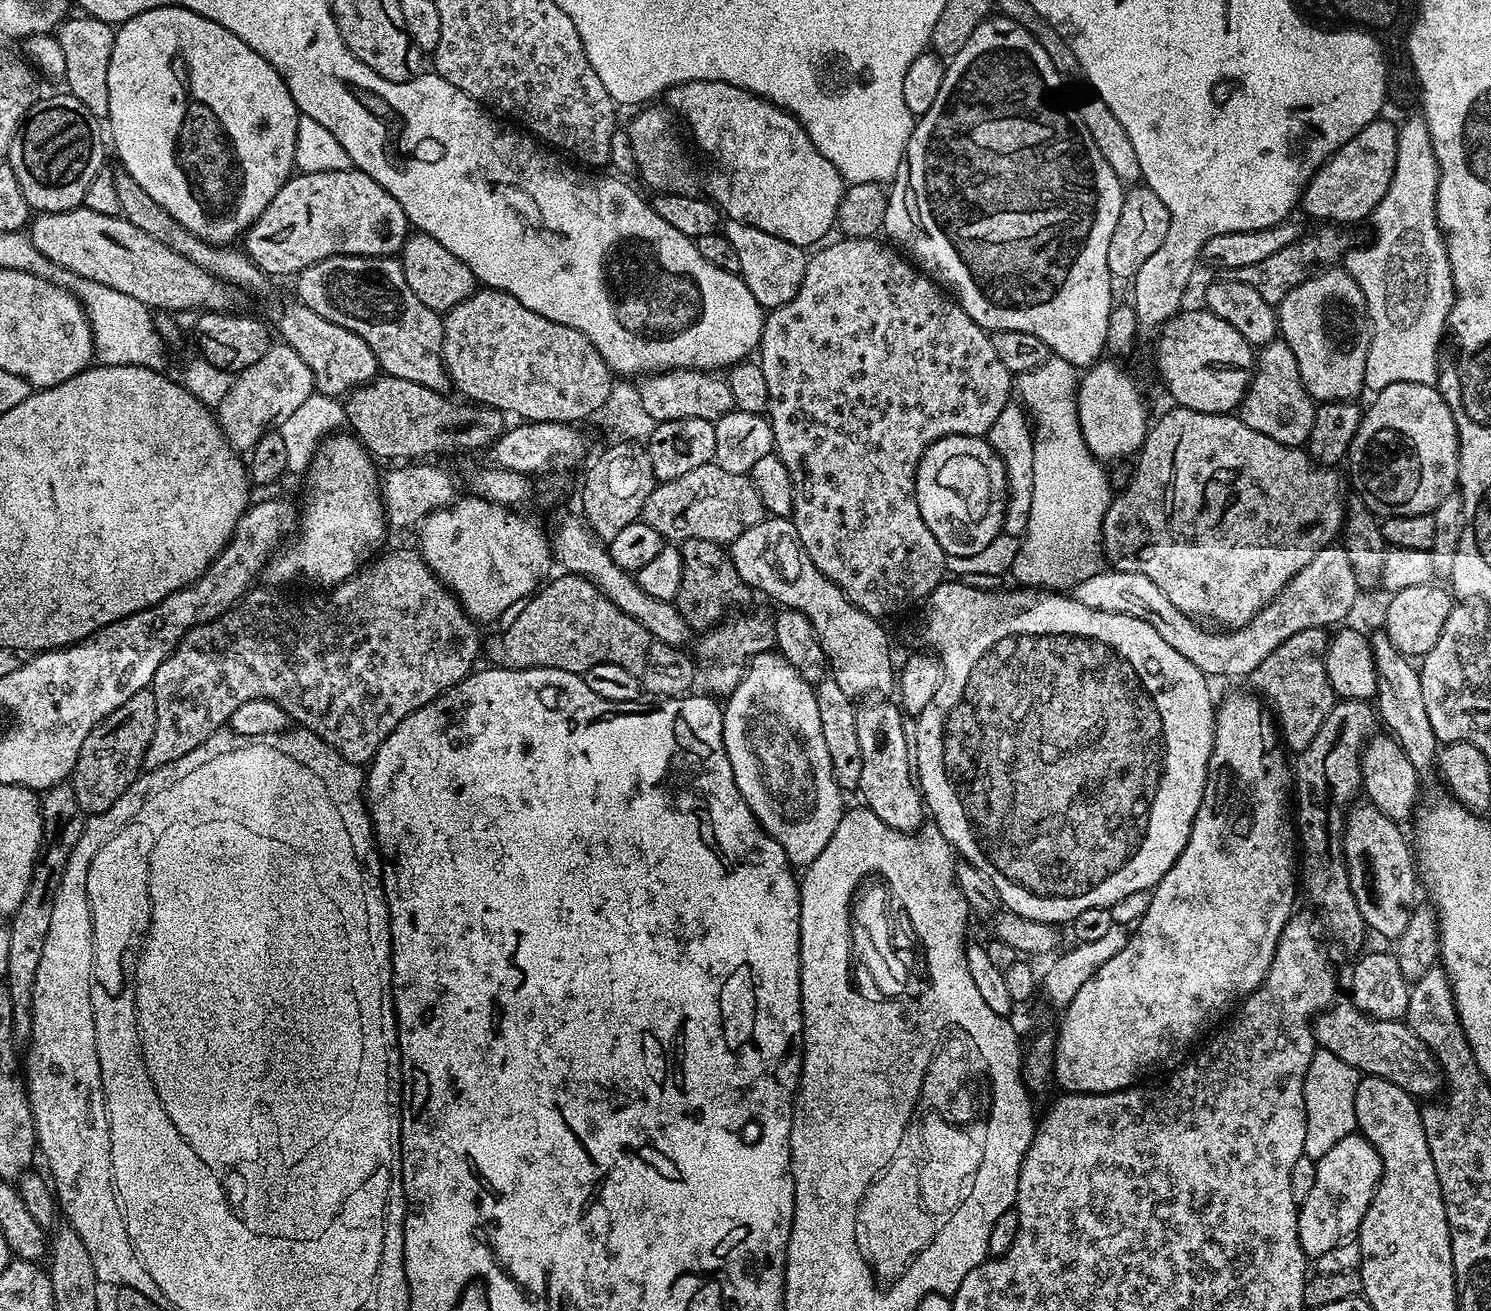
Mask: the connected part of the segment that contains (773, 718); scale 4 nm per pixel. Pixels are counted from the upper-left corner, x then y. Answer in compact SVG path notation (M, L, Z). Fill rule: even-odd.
M775 650L763 652L748 663L747 668L744 669L744 677L740 679L736 689L726 697L723 710L724 745L726 754L730 758L730 770L734 770L734 782L738 782L738 790L742 794L742 798L750 806L758 823L772 835L774 842L778 842L778 846L782 846L782 850L786 850L786 858L792 865L812 864L814 858L818 858L818 854L822 854L822 850L826 850L826 842L830 842L830 838L834 838L834 830L838 830L838 822L844 817L846 811L846 803L844 804L843 798L840 797L843 796L842 790L838 786L838 782L834 778L834 770L830 766L830 754L826 750L826 741L822 739L822 721L818 718L815 687L808 684L806 678L802 678L802 674L798 674L798 670L794 670L794 666L790 666L790 662L786 662L786 658L779 652Z

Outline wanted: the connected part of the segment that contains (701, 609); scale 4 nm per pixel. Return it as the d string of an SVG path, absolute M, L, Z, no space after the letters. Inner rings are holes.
M690 538L678 544L682 558L682 582L678 582L678 594L674 601L689 629L704 633L715 628L725 619L731 604L740 604L750 595L750 589L744 583L734 566L727 547L710 542L706 538Z

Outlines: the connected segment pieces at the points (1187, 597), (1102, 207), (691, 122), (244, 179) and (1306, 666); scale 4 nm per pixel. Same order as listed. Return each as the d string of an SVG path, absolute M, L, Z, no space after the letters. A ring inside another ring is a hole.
M1172 406L1157 424L1155 421L1149 427L1148 437L1134 460L1132 481L1113 495L1102 522L1101 542L1105 561L1115 571L1146 574L1146 578L1150 578L1150 582L1154 582L1154 586L1158 586L1158 590L1162 590L1162 594L1166 594L1166 598L1170 598L1170 602L1174 602L1174 606L1187 616L1231 630L1246 626L1258 610L1266 607L1292 581L1294 574L1312 561L1318 550L1329 547L1335 541L1332 539L1341 535L1345 507L1346 496L1340 493L1339 474L1331 467L1317 464L1303 447L1287 448L1282 442L1274 442L1274 438L1258 434L1258 430L1250 430L1250 426L1246 426L1246 422L1242 422L1236 414L1206 414Z
M993 14L982 21L978 30L970 34L966 46L962 46L962 50L947 61L942 90L938 90L934 106L930 106L930 110L915 121L904 151L904 161L898 166L896 178L890 184L883 235L889 236L887 239L897 249L907 253L929 277L935 278L941 285L949 284L960 307L970 314L978 327L989 333L1022 330L1022 334L1034 334L1034 338L1042 338L1042 342L1046 342L1051 355L1061 356L1077 370L1087 370L1106 352L1106 326L1110 322L1114 303L1114 278L1108 269L1106 254L1110 251L1114 226L1118 226L1118 214L1122 214L1126 188L1094 144L1090 131L1086 130L1069 97L1068 100L1064 97L1064 84L1060 80L1063 80L1062 73L1056 69L1054 62L1050 62L1050 54L1038 46L1030 30L1018 26L1018 22L1003 14Z
M691 80L685 84L676 84L668 89L666 99L668 99L666 100L667 107L671 108L677 117L682 118L687 129L689 126L692 130L693 137L691 136L691 139L694 144L694 139L696 139L697 146L712 159L712 164L716 168L712 168L708 172L709 193L707 192L707 195L727 219L744 220L750 226L758 226L758 230L766 230L766 234L774 234L774 238L786 238L786 242L794 242L794 246L803 249L807 249L808 244L812 244L811 246L819 245L825 239L823 236L836 228L836 215L838 214L838 206L844 197L846 181L839 170L830 162L830 158L823 156L818 150L818 146L814 146L814 142L808 137L806 130L797 122L796 117L791 112L778 107L777 104L771 104L769 100L764 100L760 96L754 95L753 92L747 92L738 86L730 86L726 82L718 82L717 80Z
M155 8L140 12L134 18L116 28L114 38L114 54L110 54L110 106L108 107L107 123L112 123L110 144L116 147L116 156L120 159L119 167L130 174L138 182L138 186L146 190L154 201L173 216L182 226L214 245L231 245L239 241L249 226L256 221L274 202L274 194L282 190L282 186L293 175L296 168L296 135L301 111L296 107L294 98L286 86L286 82L278 74L262 54L250 50L238 34L230 34L226 26L218 26L218 22L210 22L210 18L202 18L202 14L194 14L189 8Z
M1323 628L1298 630L1298 634L1286 638L1274 654L1269 654L1250 677L1251 687L1266 701L1283 743L1289 749L1292 747L1296 754L1304 752L1306 746L1314 742L1314 734L1322 730L1322 722L1326 722L1330 710L1338 703L1324 665L1329 639L1329 633Z

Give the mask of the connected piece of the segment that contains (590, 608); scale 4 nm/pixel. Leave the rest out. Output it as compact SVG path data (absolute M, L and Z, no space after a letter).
M560 574L560 577L549 579L524 604L522 614L510 622L510 626L503 629L492 641L487 641L486 656L497 668L553 668L583 674L590 670L590 666L598 666L602 662L610 662L614 666L622 666L622 670L630 670L630 674L643 677L646 666L646 654L650 650L653 639L651 634L630 614L618 610L606 594L599 592L585 576Z

